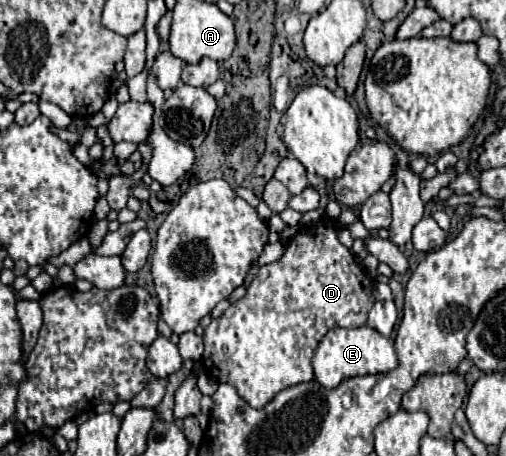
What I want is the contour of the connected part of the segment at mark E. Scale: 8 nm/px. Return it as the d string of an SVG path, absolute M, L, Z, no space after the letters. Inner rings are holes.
M362 325L362 327L352 327L352 329L342 329L342 327L332 327L320 345L314 351L312 357L312 367L314 367L314 379L322 387L336 387L342 379L356 377L356 375L376 375L376 373L388 373L396 369L398 357L394 351L394 345L388 337L378 333L376 329Z

